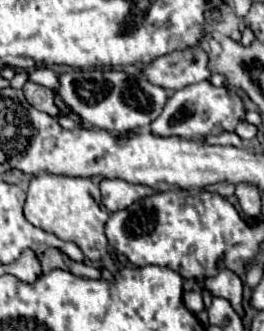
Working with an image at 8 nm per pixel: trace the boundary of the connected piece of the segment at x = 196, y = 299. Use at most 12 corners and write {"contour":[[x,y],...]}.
{"contour":[[198,290],[184,294],[184,304],[190,312],[204,310],[202,294]]}

